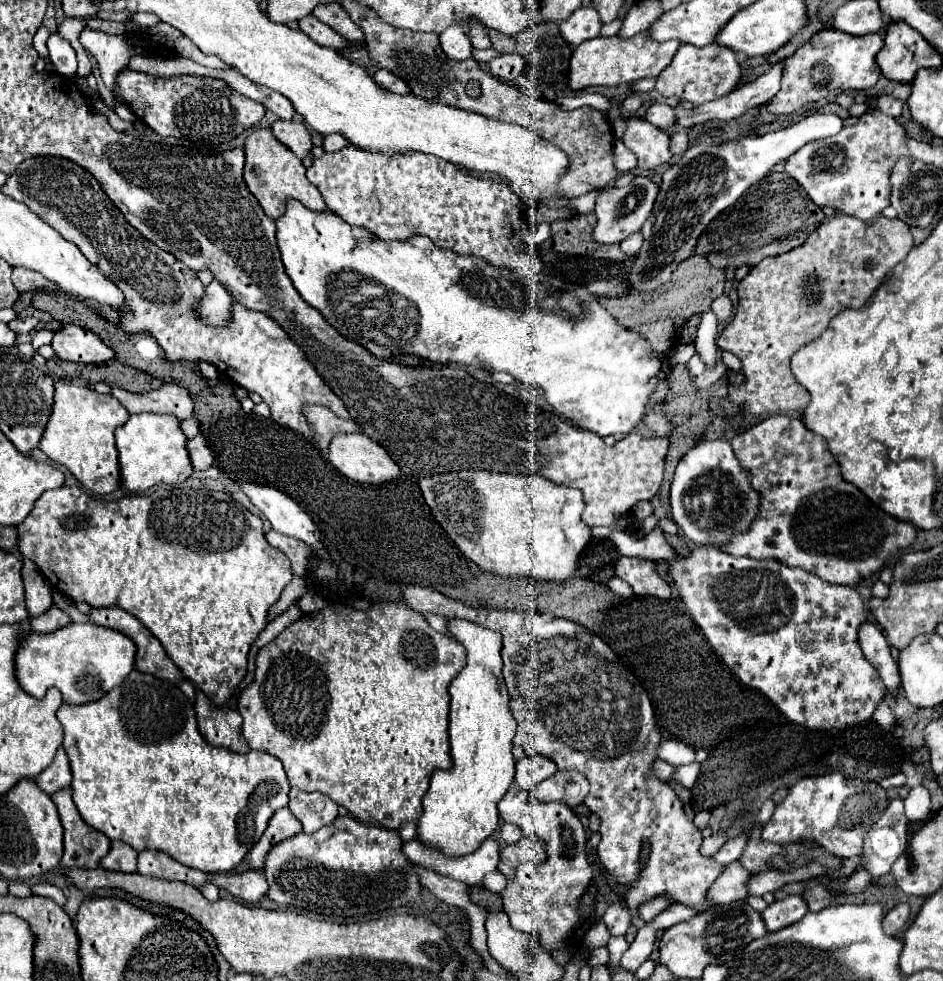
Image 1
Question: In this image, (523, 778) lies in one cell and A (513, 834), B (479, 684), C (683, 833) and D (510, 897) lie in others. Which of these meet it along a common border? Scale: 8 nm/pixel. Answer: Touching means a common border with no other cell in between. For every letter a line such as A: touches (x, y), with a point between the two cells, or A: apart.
A: apart
B: touches (514, 773)
C: touches (545, 757)
D: touches (522, 788)

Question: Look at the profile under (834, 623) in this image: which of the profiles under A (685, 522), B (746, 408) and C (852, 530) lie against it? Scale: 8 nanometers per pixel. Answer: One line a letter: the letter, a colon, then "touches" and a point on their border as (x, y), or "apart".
A: touches (707, 545)
B: apart
C: touches (787, 565)

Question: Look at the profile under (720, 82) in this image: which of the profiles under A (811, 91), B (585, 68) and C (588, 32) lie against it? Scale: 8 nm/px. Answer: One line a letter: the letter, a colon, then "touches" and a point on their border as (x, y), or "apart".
A: apart
B: touches (669, 62)
C: apart

